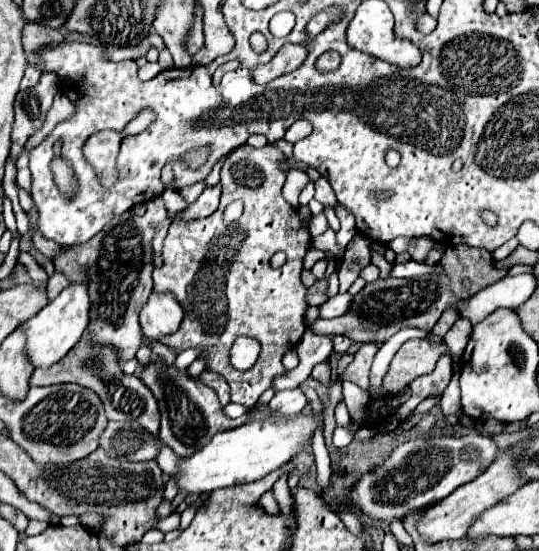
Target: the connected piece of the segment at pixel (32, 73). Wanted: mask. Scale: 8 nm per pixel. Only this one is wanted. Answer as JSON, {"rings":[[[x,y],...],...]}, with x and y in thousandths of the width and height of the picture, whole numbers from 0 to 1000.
{"rings":[[[52,116],[48,131],[45,131],[45,142],[41,142],[41,152],[37,152],[37,163],[48,163],[48,160],[63,156],[63,152],[71,149],[74,134],[78,134],[78,131],[74,131],[74,127],[71,127],[63,116]]]}

